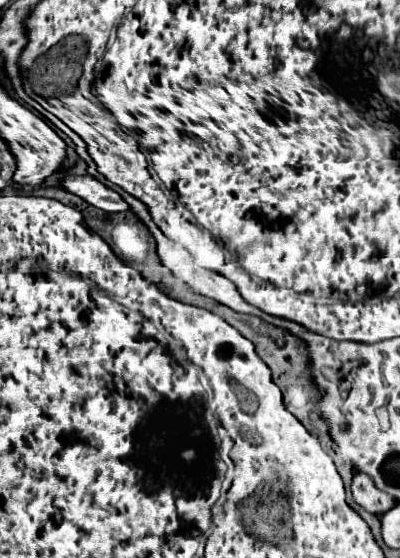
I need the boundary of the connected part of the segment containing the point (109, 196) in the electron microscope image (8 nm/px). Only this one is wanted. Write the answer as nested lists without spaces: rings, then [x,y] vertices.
[[[65,176],[61,180],[61,186],[83,198],[87,204],[99,208],[99,210],[105,210],[105,212],[123,212],[123,210],[129,210],[129,206],[125,204],[125,200],[111,188],[103,186],[99,180],[95,180],[93,176]]]

